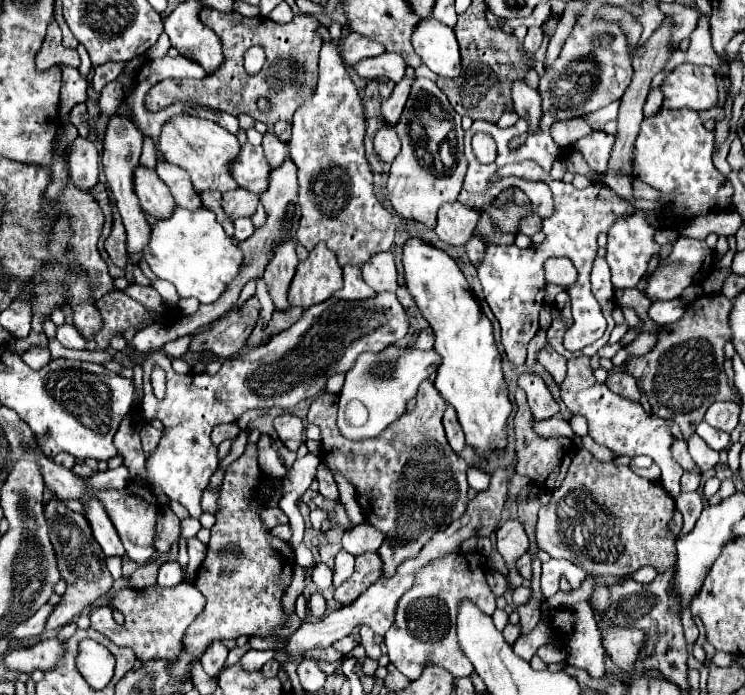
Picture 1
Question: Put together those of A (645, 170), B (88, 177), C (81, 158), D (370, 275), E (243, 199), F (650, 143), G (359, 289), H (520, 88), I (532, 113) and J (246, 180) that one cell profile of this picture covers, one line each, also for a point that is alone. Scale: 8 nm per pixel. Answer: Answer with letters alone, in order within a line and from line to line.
A F
B C
D
E
G
H I
J

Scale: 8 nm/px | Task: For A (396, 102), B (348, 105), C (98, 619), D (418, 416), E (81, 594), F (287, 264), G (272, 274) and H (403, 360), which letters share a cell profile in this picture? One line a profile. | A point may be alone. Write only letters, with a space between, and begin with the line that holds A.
A
B
C
D
E
F G
H

